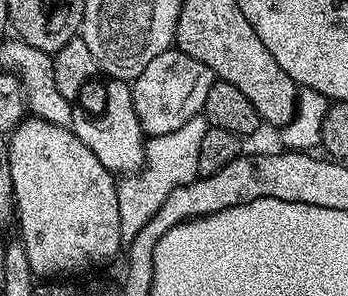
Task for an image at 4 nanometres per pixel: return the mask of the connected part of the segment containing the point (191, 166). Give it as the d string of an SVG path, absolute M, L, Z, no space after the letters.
M204 113L196 114L183 128L167 132L163 136L152 136L145 143L145 164L132 176L125 176L117 182L119 196L119 228L122 243L132 243L135 236L163 208L163 200L175 192L175 188L196 182L199 177L199 148L203 136L209 130L209 121Z

